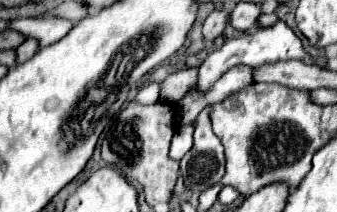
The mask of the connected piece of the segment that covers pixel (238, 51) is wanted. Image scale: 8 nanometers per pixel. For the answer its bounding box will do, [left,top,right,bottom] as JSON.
[198,21,306,89]

